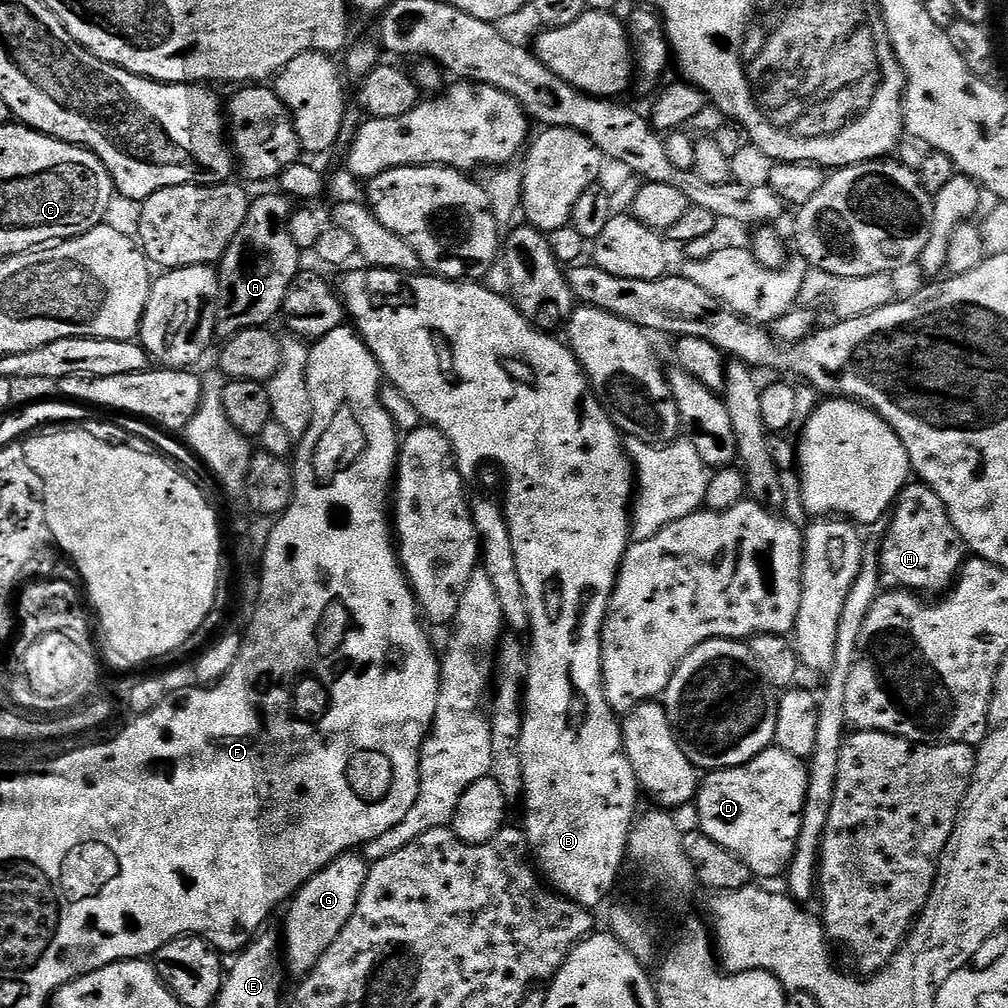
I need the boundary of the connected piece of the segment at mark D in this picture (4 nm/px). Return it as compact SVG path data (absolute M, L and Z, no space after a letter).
M767 748L748 764L712 770L703 777L694 801L694 809L700 815L699 831L742 858L753 877L783 877L800 839L807 790L805 761L781 748Z

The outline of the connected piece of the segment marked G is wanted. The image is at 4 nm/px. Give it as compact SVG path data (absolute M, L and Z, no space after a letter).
M345 854L339 856L334 862L330 862L314 878L310 878L302 885L299 892L292 897L288 908L288 921L282 931L282 948L286 953L286 964L299 974L311 972L330 950L334 938L342 934L346 922L354 914L358 906L358 898L362 894L362 886L366 886L368 869L370 865L363 855Z

